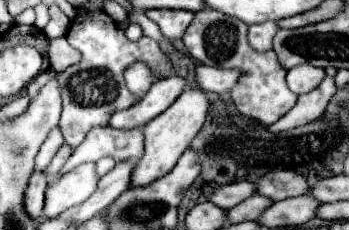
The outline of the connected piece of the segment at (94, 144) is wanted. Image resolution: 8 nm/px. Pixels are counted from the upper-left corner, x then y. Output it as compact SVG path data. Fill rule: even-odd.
M94 127L82 145L72 151L62 173L68 173L82 163L96 163L102 157L112 157L116 163L134 161L142 157L142 151L144 135L140 129L118 131L112 127Z

